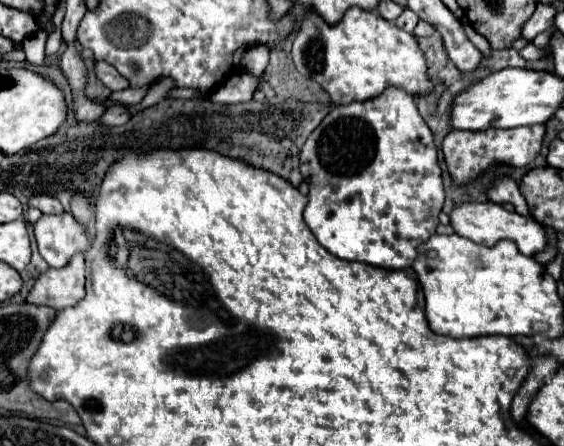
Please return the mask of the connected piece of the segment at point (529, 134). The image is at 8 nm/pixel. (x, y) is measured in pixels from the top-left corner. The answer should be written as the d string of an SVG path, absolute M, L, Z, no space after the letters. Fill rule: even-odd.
M544 125L514 127L514 129L486 129L486 131L450 131L442 143L442 151L450 169L450 175L458 183L468 183L486 171L492 163L508 163L514 167L526 167L532 163L540 151Z

